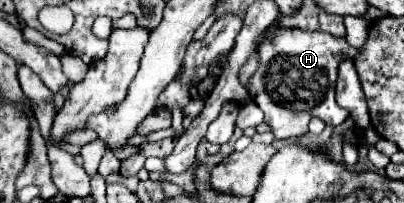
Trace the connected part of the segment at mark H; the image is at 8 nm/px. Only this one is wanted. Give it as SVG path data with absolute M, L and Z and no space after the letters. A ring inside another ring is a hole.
M277 30L259 46L261 66L251 78L249 96L265 112L265 122L271 124L277 140L303 136L313 116L331 126L345 122L349 110L345 112L335 102L337 68L345 58L355 58L357 52L359 50L349 46L345 38L303 30Z

